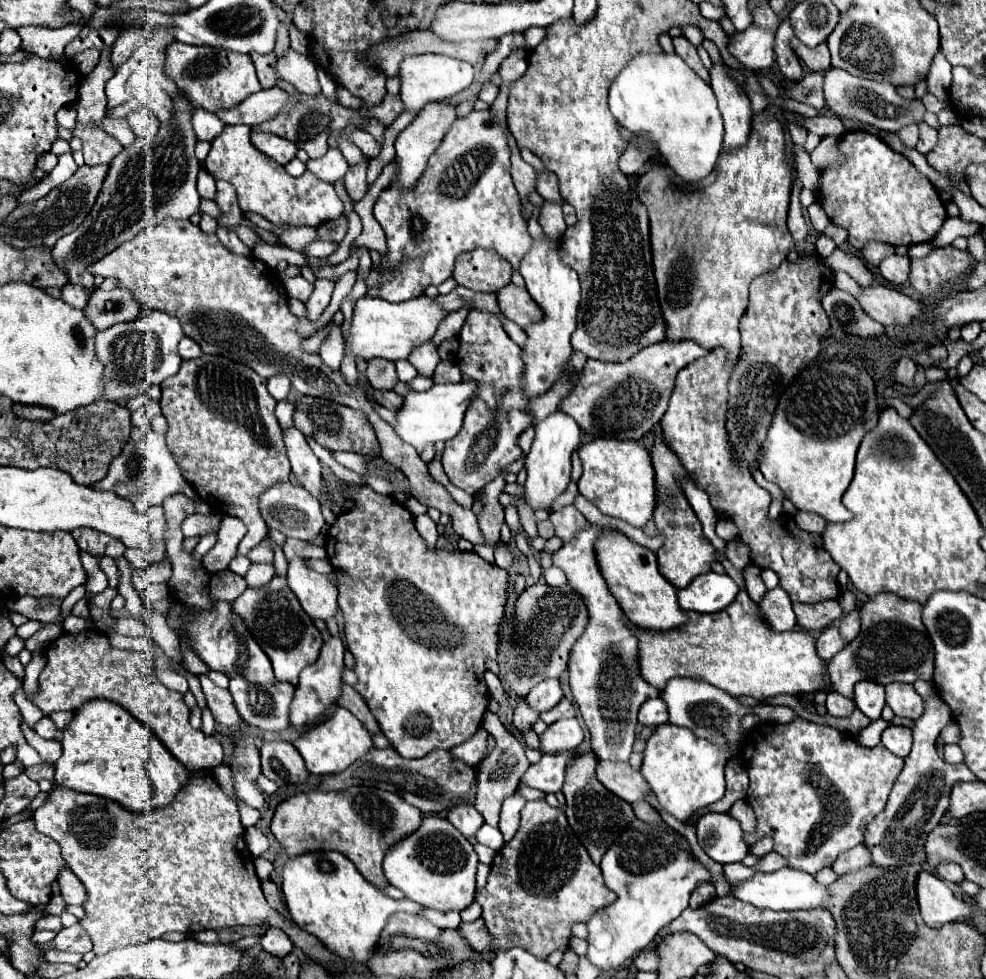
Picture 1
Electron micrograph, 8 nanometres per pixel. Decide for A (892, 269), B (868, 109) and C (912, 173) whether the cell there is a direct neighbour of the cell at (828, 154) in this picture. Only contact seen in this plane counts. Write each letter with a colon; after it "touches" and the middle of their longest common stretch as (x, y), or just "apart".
A: apart
B: apart
C: touches (840, 152)

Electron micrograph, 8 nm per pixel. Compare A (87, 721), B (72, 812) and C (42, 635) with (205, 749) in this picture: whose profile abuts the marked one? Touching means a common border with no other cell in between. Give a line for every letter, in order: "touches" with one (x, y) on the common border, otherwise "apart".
A: touches (142, 724)
B: touches (201, 769)
C: touches (54, 640)

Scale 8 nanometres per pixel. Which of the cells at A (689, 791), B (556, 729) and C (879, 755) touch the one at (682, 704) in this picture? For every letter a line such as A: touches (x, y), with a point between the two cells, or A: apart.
A: touches (703, 736)
B: apart
C: touches (742, 743)

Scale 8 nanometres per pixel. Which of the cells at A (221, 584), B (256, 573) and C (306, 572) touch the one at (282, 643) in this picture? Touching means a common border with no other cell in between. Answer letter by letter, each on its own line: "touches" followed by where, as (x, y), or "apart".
A: touches (240, 595)
B: touches (263, 586)
C: touches (298, 600)

